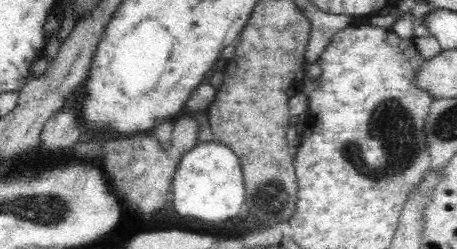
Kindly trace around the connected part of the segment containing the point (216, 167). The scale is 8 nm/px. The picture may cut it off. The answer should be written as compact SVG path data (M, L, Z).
M197 140L189 152L179 156L170 199L179 220L219 226L240 215L245 202L244 178L238 155L225 141Z

